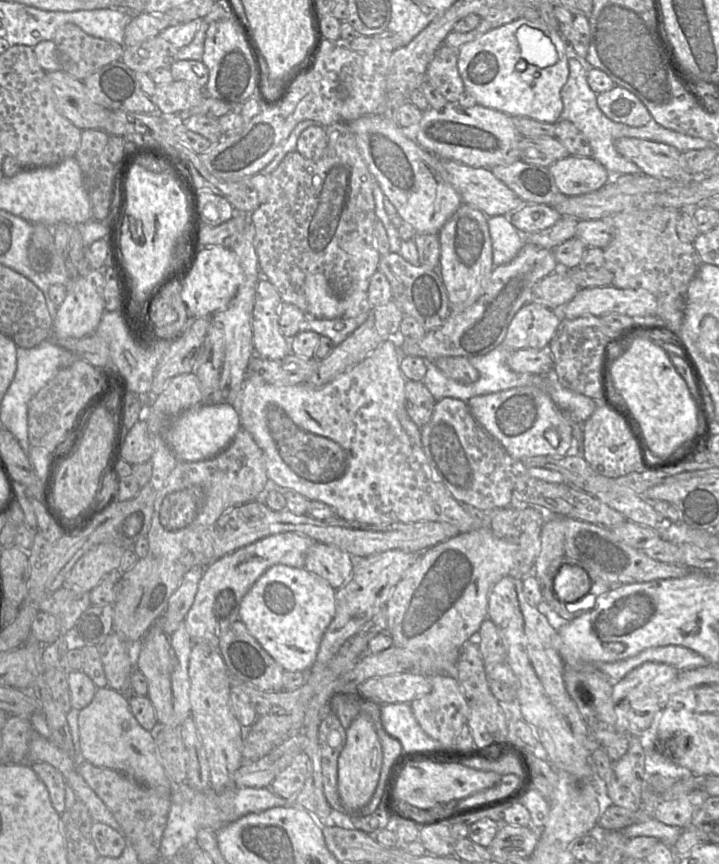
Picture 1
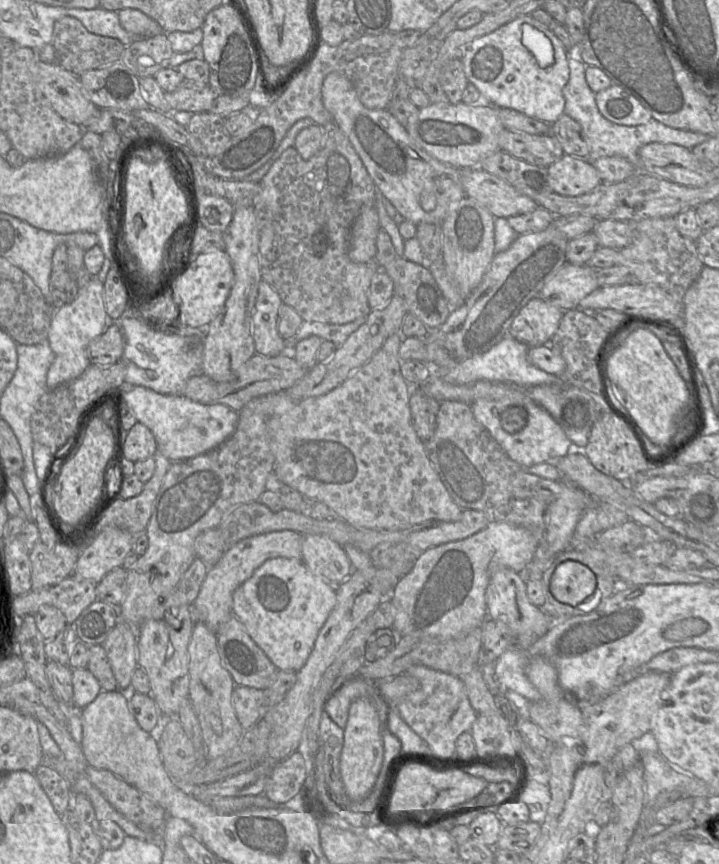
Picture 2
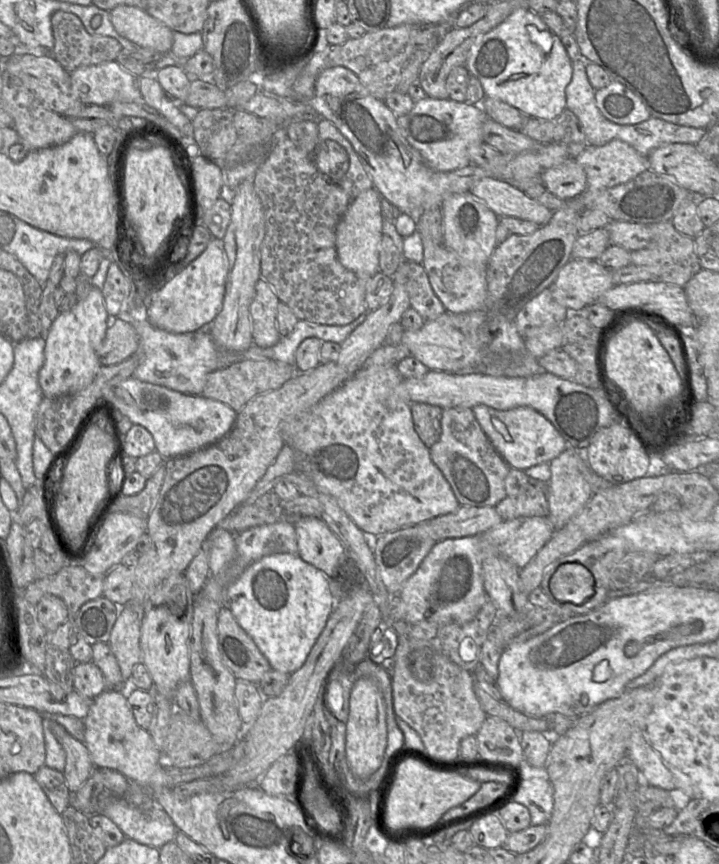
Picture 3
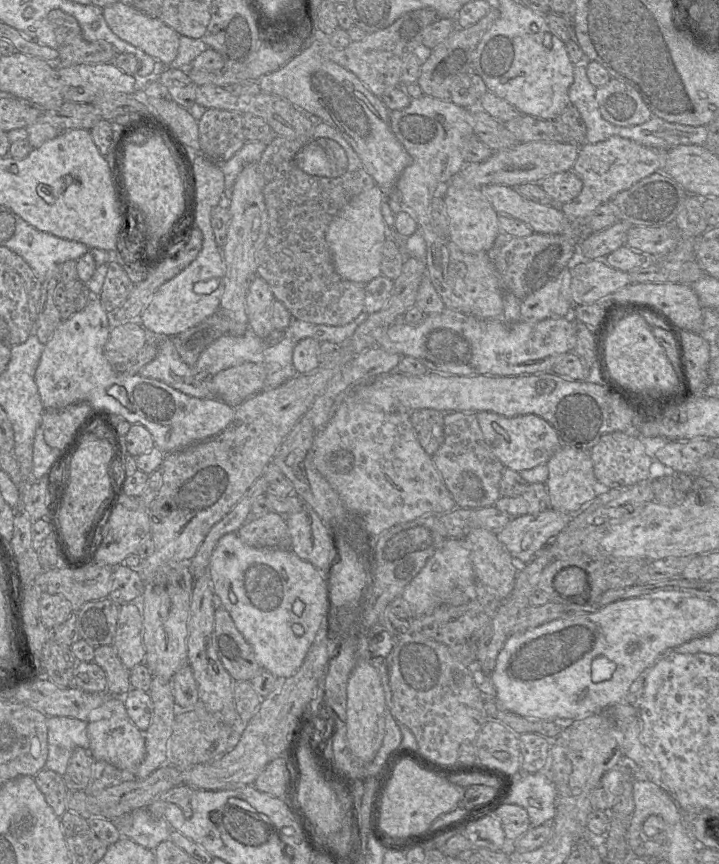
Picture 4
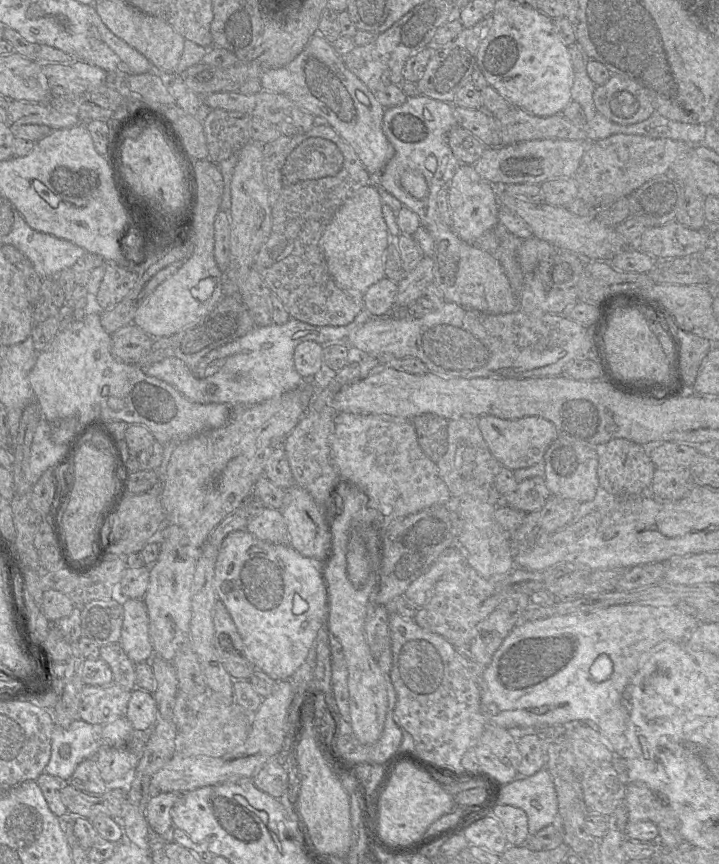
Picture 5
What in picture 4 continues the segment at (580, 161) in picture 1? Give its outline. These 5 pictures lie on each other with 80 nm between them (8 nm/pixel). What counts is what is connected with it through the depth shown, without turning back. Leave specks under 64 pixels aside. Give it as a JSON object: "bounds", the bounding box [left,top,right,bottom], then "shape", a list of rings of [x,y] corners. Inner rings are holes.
{"bounds":[540,170,583,206],"shape":[[[569,170],[545,177],[540,185],[561,206],[572,201],[580,194],[583,182],[573,170]]]}

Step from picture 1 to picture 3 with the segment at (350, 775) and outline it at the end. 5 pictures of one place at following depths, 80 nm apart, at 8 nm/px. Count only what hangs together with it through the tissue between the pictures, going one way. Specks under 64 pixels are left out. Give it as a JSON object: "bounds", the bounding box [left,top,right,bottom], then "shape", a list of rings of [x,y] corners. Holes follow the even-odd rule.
{"bounds":[345,678,387,780],"shape":[[[359,678],[349,698],[349,716],[346,722],[345,753],[348,767],[359,780],[368,779],[381,766],[387,746],[386,711],[383,697],[373,680]]]}

